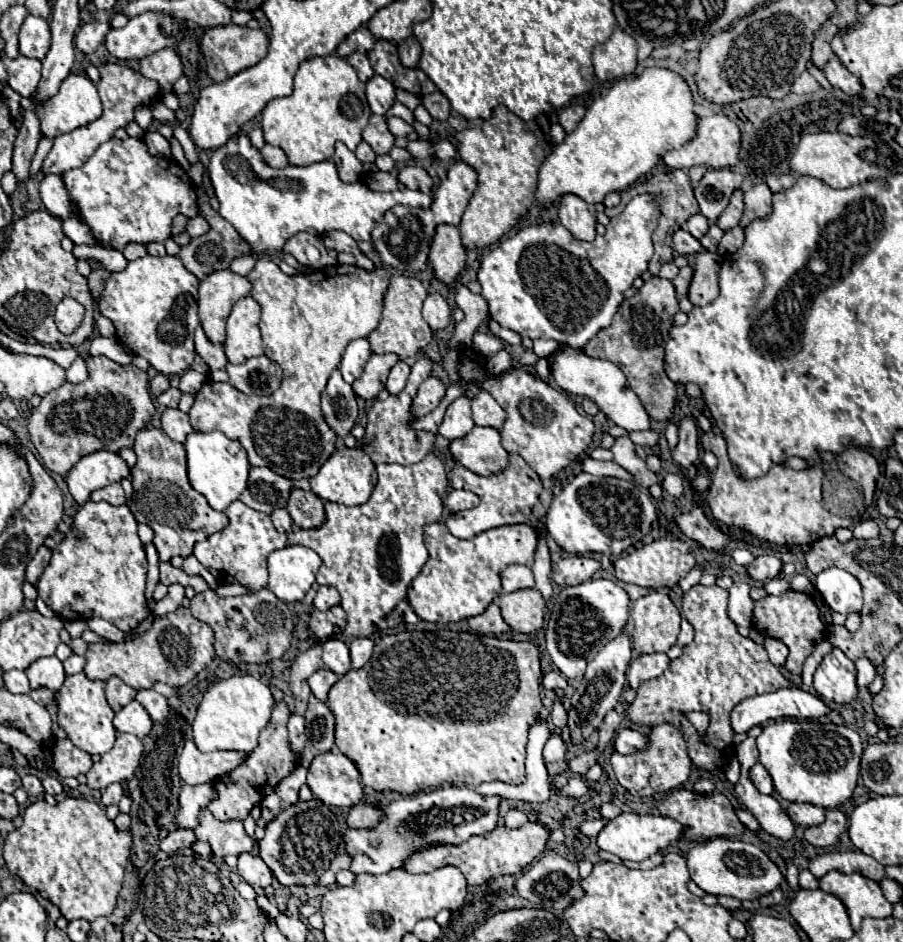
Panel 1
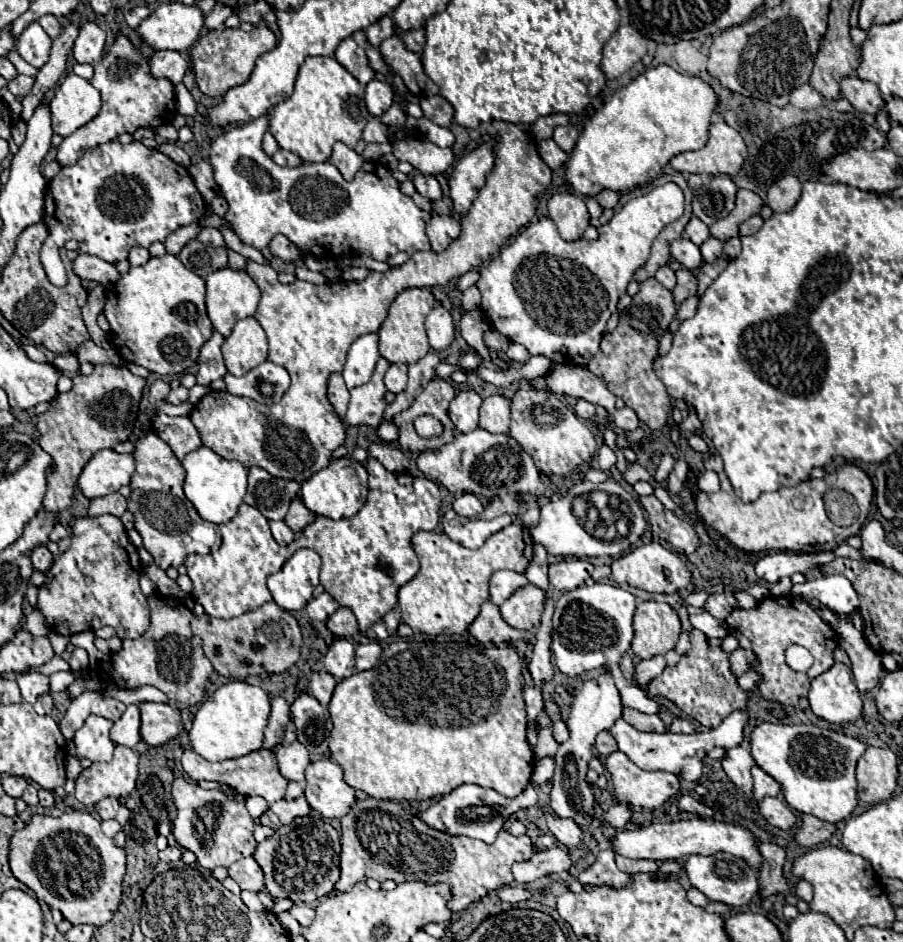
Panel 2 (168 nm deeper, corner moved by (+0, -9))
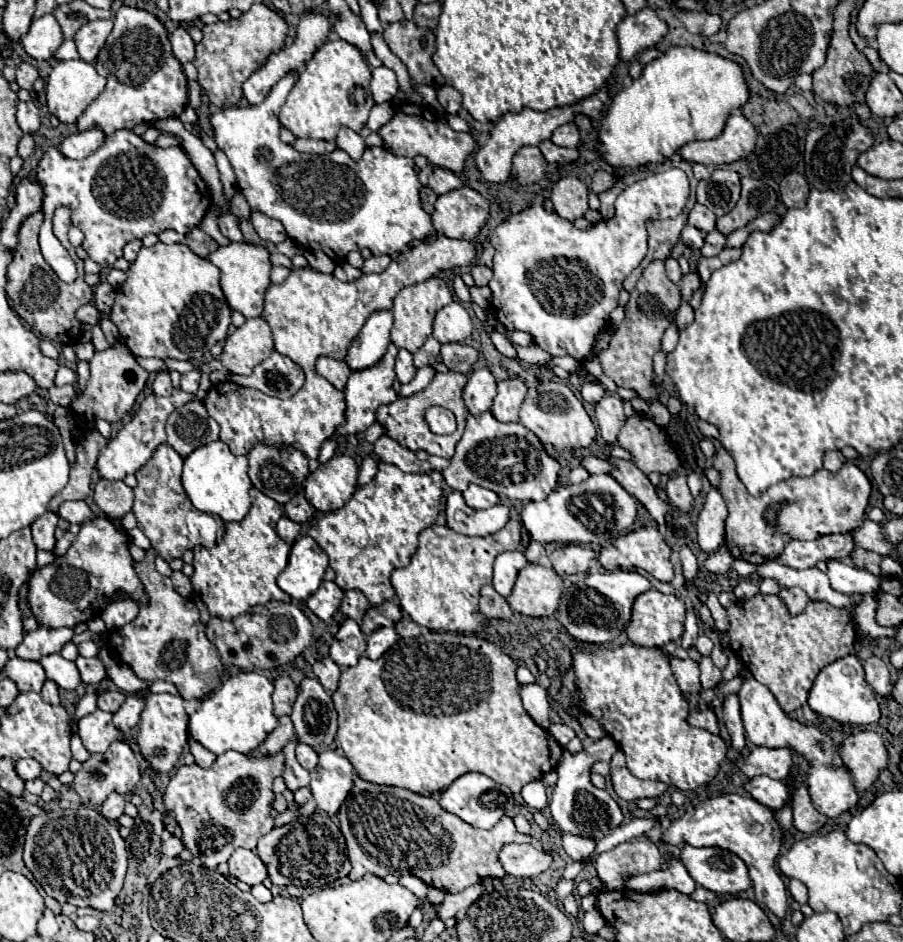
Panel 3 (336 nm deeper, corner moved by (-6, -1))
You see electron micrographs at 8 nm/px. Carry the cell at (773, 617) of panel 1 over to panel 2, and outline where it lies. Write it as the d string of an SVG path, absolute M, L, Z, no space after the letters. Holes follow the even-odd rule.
M767 596L759 600L759 604L751 610L735 608L725 618L725 624L729 634L739 640L739 648L751 650L755 654L751 670L755 670L761 676L759 682L755 684L755 692L761 700L769 700L781 706L797 706L799 698L807 696L811 680L835 664L833 660L833 650L837 648L835 630L807 602L799 598ZM791 644L801 644L813 654L815 662L807 672L795 672L785 664L785 650Z

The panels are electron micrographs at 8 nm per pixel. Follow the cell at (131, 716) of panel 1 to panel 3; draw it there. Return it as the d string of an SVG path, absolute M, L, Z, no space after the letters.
M129 694L127 700L121 704L121 708L113 714L113 724L121 732L129 732L131 728L135 728L139 724L143 708L145 708L145 696Z

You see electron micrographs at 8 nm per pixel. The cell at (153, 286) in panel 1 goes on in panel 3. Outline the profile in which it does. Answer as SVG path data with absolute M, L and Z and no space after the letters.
M157 242L151 248L141 248L135 262L127 270L127 280L117 288L115 304L109 314L109 320L119 328L127 348L135 356L143 358L175 358L175 360L193 360L199 362L209 348L221 340L231 324L231 310L219 288L219 268L209 260L195 256L185 244L163 244Z

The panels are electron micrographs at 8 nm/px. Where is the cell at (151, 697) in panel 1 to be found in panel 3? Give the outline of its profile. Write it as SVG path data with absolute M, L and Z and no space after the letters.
M147 694L147 704L145 710L141 712L141 722L139 722L139 750L143 758L151 762L155 770L161 774L169 774L179 760L185 744L187 744L187 722L189 716L183 708L183 698L173 696L173 694Z

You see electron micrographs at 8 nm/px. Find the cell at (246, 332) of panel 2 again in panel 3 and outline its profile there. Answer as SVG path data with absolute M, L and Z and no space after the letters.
M247 318L225 342L221 364L233 374L249 374L273 352L271 328L263 318Z

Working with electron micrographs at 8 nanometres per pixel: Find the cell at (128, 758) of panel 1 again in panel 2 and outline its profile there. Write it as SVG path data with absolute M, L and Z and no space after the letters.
M117 746L113 760L111 762L95 762L89 768L85 768L79 778L75 780L75 798L83 804L83 806L93 806L99 800L113 796L113 798L127 798L133 790L135 790L135 782L137 782L137 754L127 748L127 746Z

